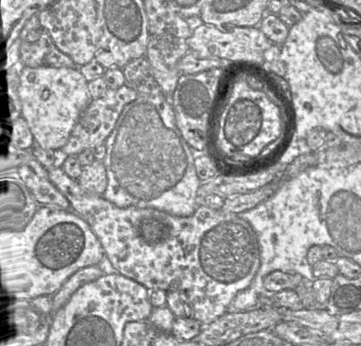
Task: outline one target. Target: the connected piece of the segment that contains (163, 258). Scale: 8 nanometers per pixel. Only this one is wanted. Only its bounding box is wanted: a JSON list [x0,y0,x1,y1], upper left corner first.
[48,167,260,327]

